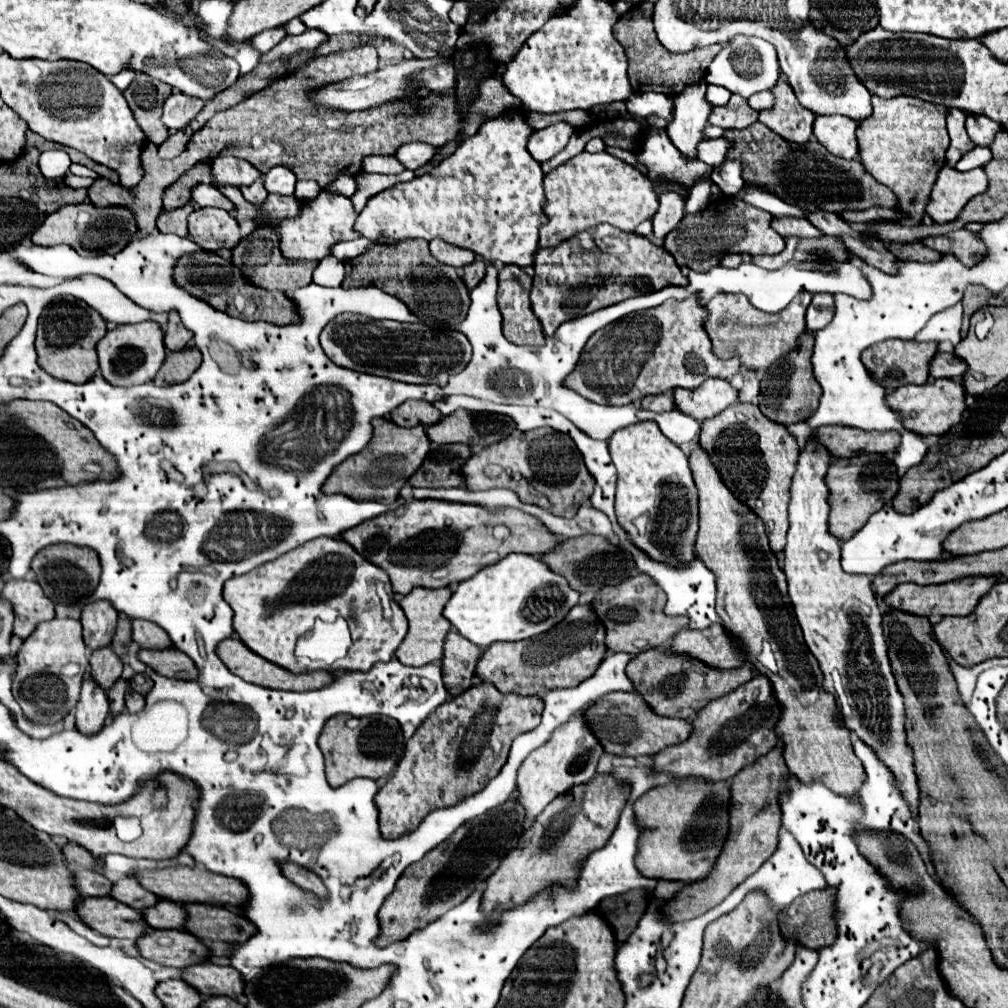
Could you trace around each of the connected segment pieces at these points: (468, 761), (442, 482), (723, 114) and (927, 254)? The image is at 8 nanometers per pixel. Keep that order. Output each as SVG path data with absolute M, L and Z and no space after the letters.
M479 682L471 686L467 692L447 700L441 704L407 740L405 754L393 772L393 778L383 784L377 792L375 802L379 808L379 826L385 838L397 838L405 832L411 832L419 826L419 822L433 810L457 804L461 798L475 794L487 786L491 778L499 774L503 764L507 762L507 754L511 742L523 734L539 726L543 712L543 700L539 696L521 696L521 694L503 694L489 682Z
M469 444L433 446L421 468L409 478L411 486L423 488L455 488L465 484L461 468L471 456Z
M733 94L725 106L713 108L709 116L709 124L719 128L747 128L757 122L759 112L753 110L745 98Z
M889 242L889 252L895 254L897 260L919 260L919 262L931 262L931 260L939 260L941 254L923 246L921 242L909 242L909 244L901 244L901 242Z

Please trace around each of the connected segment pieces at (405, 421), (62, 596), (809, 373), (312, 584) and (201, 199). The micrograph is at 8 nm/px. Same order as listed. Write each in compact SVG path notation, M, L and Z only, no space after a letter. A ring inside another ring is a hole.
M407 400L391 412L391 420L401 426L431 426L441 418L441 412L437 412L437 408L427 400Z
M53 544L43 548L33 558L31 568L37 574L37 582L55 604L83 604L91 598L91 592L95 592L101 576L99 554L91 548L81 548L73 544Z
M803 332L797 340L797 346L791 350L791 356L785 354L781 360L769 366L761 374L761 396L759 406L767 418L779 424L793 424L799 420L807 420L817 410L817 400L821 398L821 386L813 380L813 332Z
M315 538L311 542L305 542L303 546L261 564L259 568L231 578L225 582L223 598L229 602L229 606L235 612L233 628L239 634L239 638L259 656L265 660L271 660L273 664L279 664L283 668L289 668L291 672L315 672L315 670L369 670L375 662L389 662L397 650L397 646L403 642L407 634L407 616L401 610L399 604L393 604L393 616L391 620L383 618L383 606L381 598L375 592L375 580L371 576L371 570L381 570L375 564L369 564L353 546L345 544L339 538ZM337 616L343 616L349 622L353 646L349 648L347 656L343 660L333 662L331 666L325 662L305 660L295 656L295 646L301 636L307 634L307 628L313 626L315 618L321 620L335 620Z
M197 184L193 188L193 200L199 206L215 206L215 208L223 208L227 212L233 212L233 202L225 200L225 196L221 196L221 192L217 192L217 188L213 184Z

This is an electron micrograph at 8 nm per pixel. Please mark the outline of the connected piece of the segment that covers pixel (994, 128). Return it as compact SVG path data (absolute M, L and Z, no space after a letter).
M969 114L965 126L975 146L989 146L995 134L1001 130L1001 124L997 124L995 120L989 120L987 116L977 116L977 114Z

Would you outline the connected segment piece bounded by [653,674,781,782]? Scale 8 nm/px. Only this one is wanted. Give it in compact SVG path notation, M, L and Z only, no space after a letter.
M753 676L733 692L709 702L693 720L693 734L671 748L665 748L655 756L657 772L673 774L675 778L699 776L705 780L731 780L741 768L755 762L755 758L767 754L777 746L775 726L781 718L781 708L773 696L773 688L767 676Z

